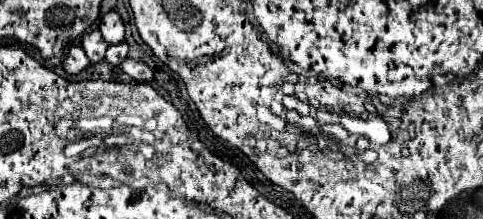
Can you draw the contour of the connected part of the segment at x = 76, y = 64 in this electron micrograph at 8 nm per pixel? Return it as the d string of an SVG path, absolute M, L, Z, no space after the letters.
M71 46L65 62L63 62L63 70L67 74L77 74L81 70L85 70L89 66L89 58L85 54L85 50L81 46Z

